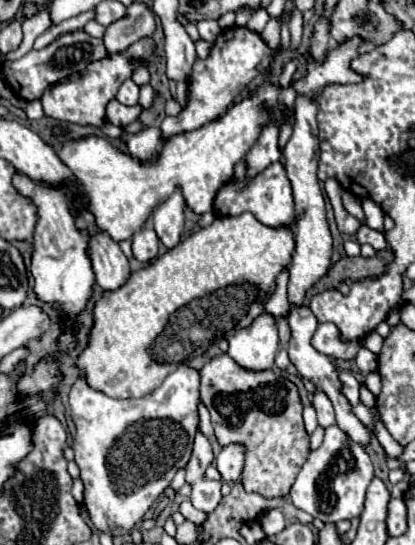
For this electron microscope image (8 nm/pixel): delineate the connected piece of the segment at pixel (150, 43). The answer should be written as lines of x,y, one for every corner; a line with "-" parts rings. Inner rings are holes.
142,38
138,42
134,42
126,52
122,54
112,54
106,56
98,62
92,62
86,70
82,70
76,76
66,78
66,82
60,82
52,88
48,88
42,96
42,106
44,106
44,114
60,120
60,122
74,122
74,124
92,124
92,126
102,126
104,124
104,110
106,104
116,98
116,92
120,88
120,84
124,80
130,78
132,74
132,64
130,64
130,56
136,58
146,58
150,60
154,56
154,40
152,38

